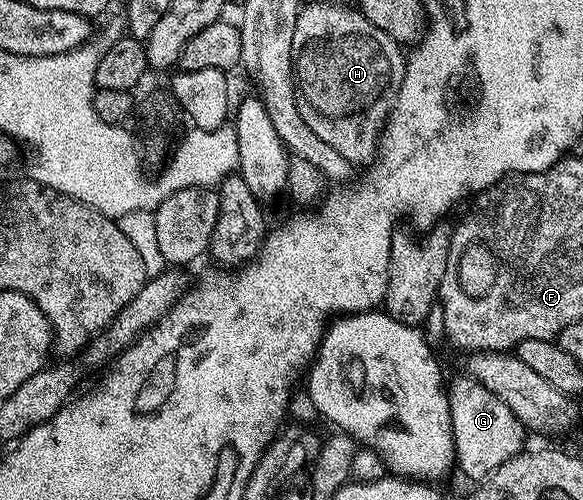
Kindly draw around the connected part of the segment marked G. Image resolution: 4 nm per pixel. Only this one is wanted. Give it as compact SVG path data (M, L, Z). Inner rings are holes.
M462 377L455 383L450 383L447 391L457 466L458 469L459 466L463 469L463 474L467 478L486 480L498 466L520 453L517 429L520 429L521 423L502 400L493 392L489 392L489 388L485 388L470 377Z

